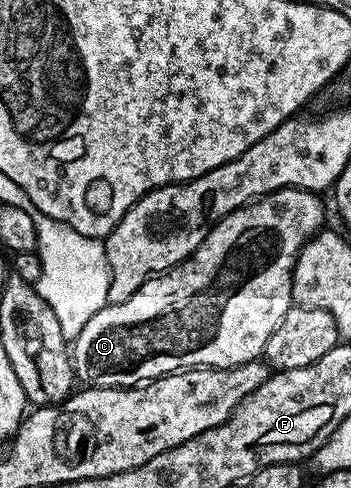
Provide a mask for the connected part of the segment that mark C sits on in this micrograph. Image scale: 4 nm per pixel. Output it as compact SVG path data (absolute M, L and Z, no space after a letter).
M284 187L281 191L271 191L268 195L262 195L247 203L245 207L239 207L230 212L224 219L219 219L213 227L209 227L207 237L194 249L194 253L184 259L177 267L164 271L161 275L155 275L133 293L130 298L121 303L108 303L78 333L70 347L72 366L77 380L80 379L85 388L90 387L135 387L143 385L153 379L160 379L164 375L171 375L185 369L198 367L237 367L243 363L251 363L259 360L264 353L266 341L270 341L270 333L282 325L282 317L294 305L292 302L292 270L296 268L296 259L300 250L309 239L313 238L321 230L320 222L324 219L324 207L320 204L321 196L314 191L304 191L301 187Z

